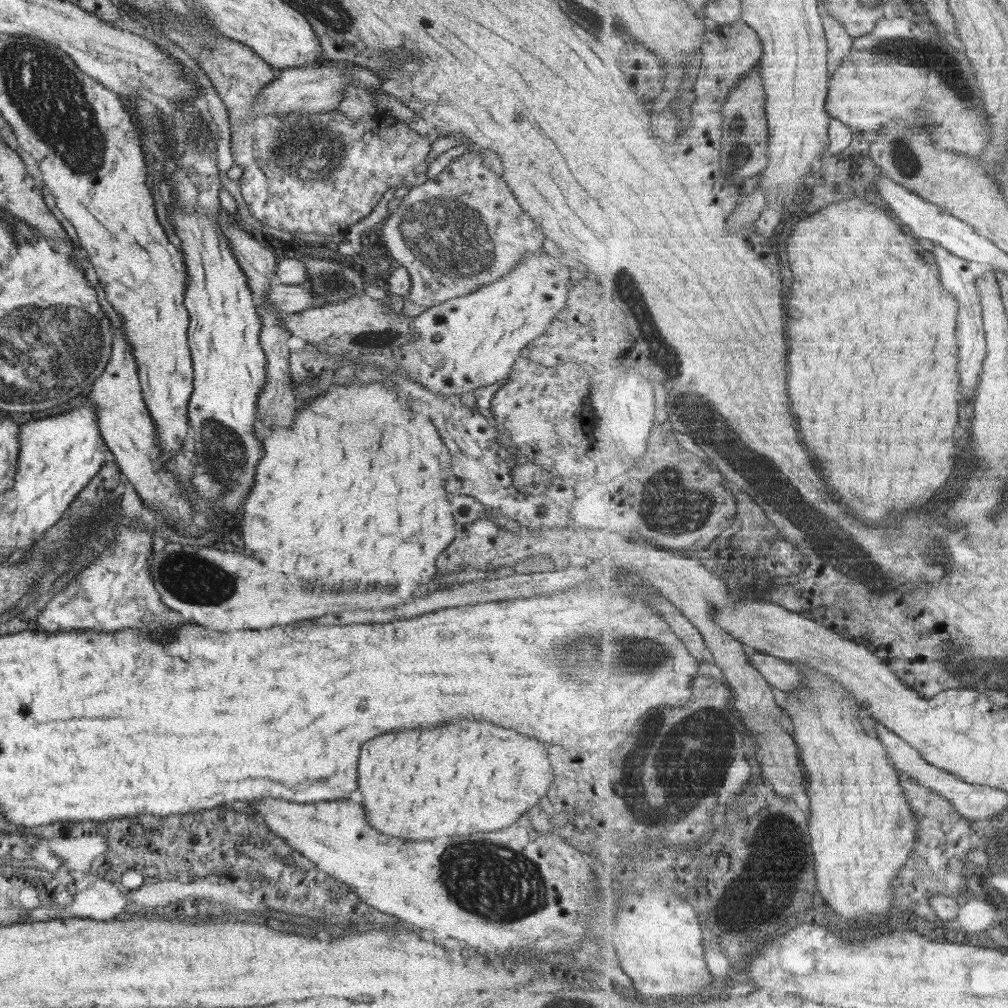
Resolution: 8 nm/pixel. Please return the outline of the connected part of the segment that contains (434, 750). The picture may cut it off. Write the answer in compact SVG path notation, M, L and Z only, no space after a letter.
M460 718L446 726L398 730L396 734L386 732L368 740L362 746L358 778L358 792L362 792L362 803L374 828L406 840L424 840L487 833L514 824L545 797L554 780L554 771L548 760L548 750L540 740L508 732L490 722Z

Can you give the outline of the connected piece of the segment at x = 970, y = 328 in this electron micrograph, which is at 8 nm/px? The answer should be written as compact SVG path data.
M935 243L932 251L936 253L938 257L938 263L940 263L940 269L942 269L942 281L944 285L951 292L958 295L960 299L960 306L962 314L960 314L960 330L958 330L958 338L960 338L960 346L962 346L962 370L964 370L964 390L968 394L968 398L972 398L976 394L976 388L981 387L981 381L983 380L983 371L985 370L985 362L987 361L989 354L989 342L986 330L986 317L984 317L984 301L982 301L982 292L979 288L978 280L980 276L994 270L992 265L986 263L976 262L962 258L955 252L952 252L944 245Z

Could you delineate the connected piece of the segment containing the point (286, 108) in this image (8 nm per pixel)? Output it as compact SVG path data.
M311 66L298 67L294 69L285 69L280 72L279 76L267 85L265 89L261 89L254 105L251 105L250 111L254 113L267 113L267 114L310 114L310 113L328 113L334 112L338 108L338 104L344 100L344 90L352 82L352 78L347 74L346 70L337 68L336 66L321 66L317 68Z

